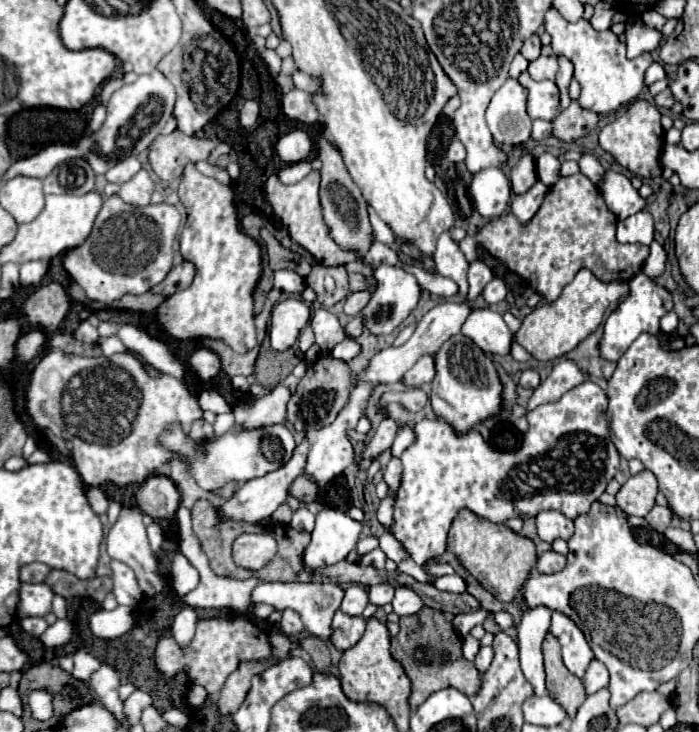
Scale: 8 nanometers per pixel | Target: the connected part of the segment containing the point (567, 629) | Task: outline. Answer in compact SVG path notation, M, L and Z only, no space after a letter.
M558 611L552 613L552 625L550 633L560 641L562 645L562 659L566 669L576 675L578 679L584 679L586 669L590 661L594 659L594 653L584 637L584 633L568 619L566 615L560 615Z

